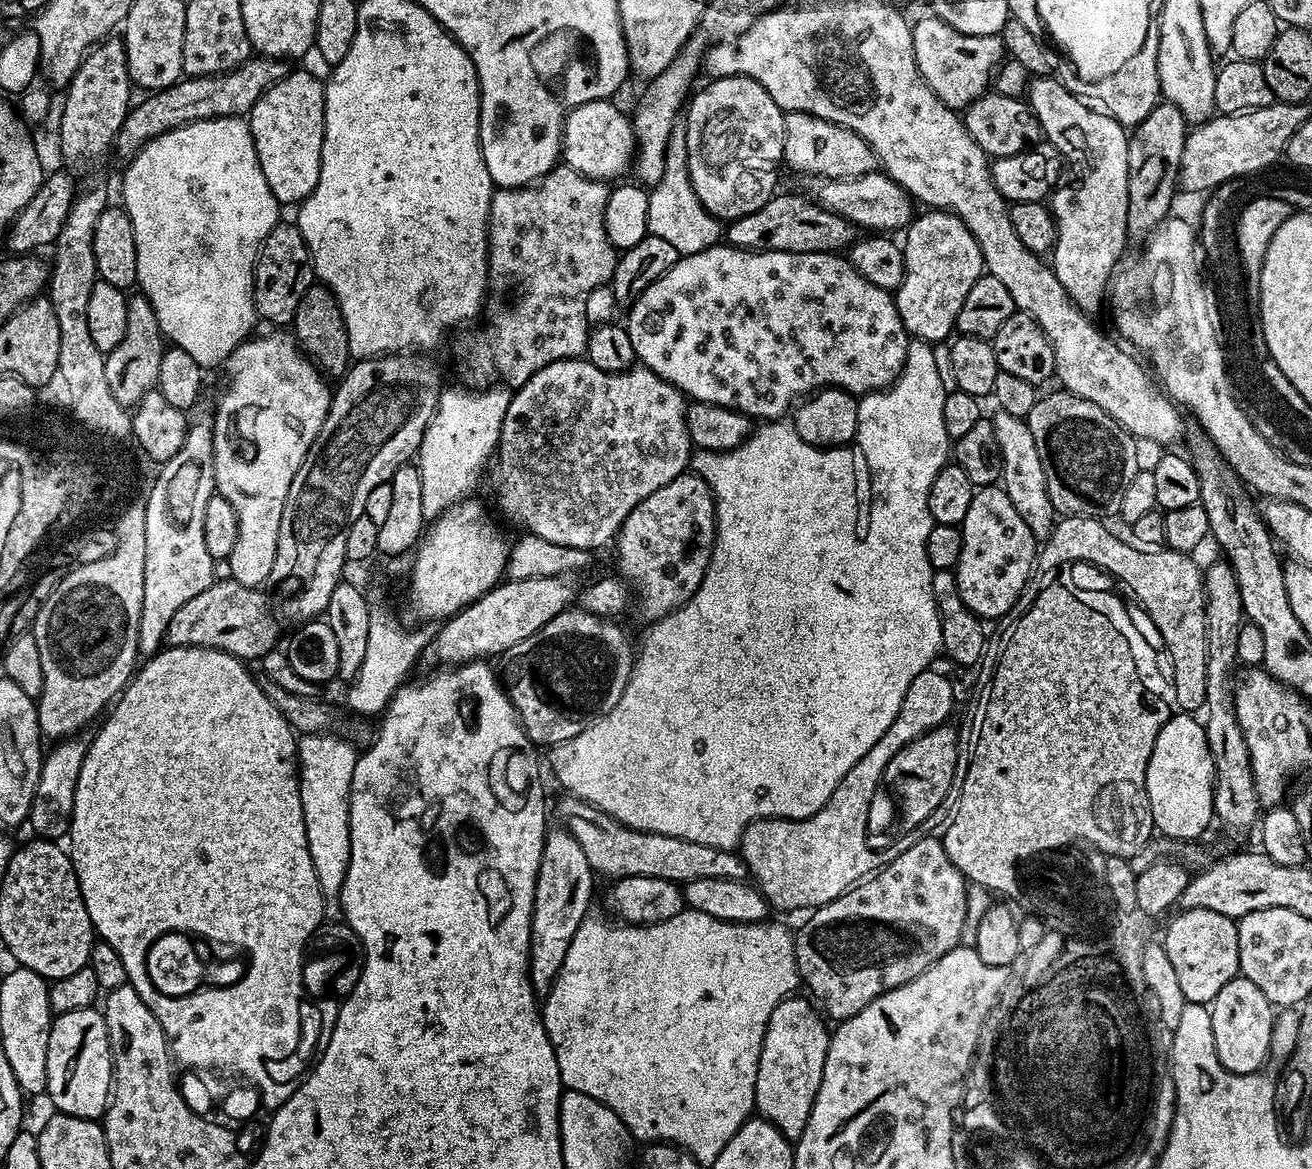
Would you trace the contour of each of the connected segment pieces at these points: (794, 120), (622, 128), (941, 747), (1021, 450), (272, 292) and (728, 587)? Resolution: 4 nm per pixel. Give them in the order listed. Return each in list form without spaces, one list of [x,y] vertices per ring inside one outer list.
[[[789,112],[784,118],[784,160],[798,172],[809,177],[825,176],[831,180],[845,180],[848,176],[861,176],[877,167],[876,156],[861,136],[829,120],[811,116],[808,112]]]
[[[611,99],[591,100],[578,106],[564,117],[562,135],[562,160],[565,165],[578,174],[589,176],[592,180],[612,182],[615,176],[629,171],[636,150],[636,136],[632,132],[629,113],[623,112]]]
[[[941,724],[931,731],[925,732],[909,744],[904,744],[902,750],[894,754],[894,758],[887,763],[884,771],[885,783],[896,801],[898,818],[902,828],[916,828],[936,810],[948,793],[954,772],[956,772],[959,749],[959,733],[953,726]]]
[[[997,411],[995,415],[991,417],[991,422],[1002,461],[1004,493],[1008,495],[1010,502],[1014,502],[1014,510],[1022,514],[1022,522],[1030,526],[1037,541],[1043,542],[1051,534],[1058,513],[1052,507],[1050,494],[1046,490],[1046,470],[1042,470],[1042,458],[1038,458],[1038,446],[1034,443],[1034,434],[1030,434],[1027,419],[1002,411]]]
[[[281,222],[270,230],[256,257],[256,273],[252,279],[252,297],[256,303],[256,315],[261,321],[269,320],[272,326],[291,325],[294,314],[298,310],[298,302],[306,294],[306,290],[314,283],[312,259],[308,253],[306,242],[296,228],[295,223]]]
[[[913,339],[909,343],[904,369],[900,371],[898,379],[889,388],[881,388],[879,392],[865,392],[859,397],[854,446],[822,449],[804,442],[791,423],[764,422],[753,430],[744,441],[734,448],[726,449],[725,452],[693,451],[690,457],[691,471],[695,475],[701,476],[710,485],[712,495],[716,497],[716,545],[712,548],[710,566],[702,578],[702,586],[698,586],[696,593],[681,608],[675,608],[670,615],[662,617],[649,627],[652,629],[645,634],[644,645],[641,648],[639,645],[638,655],[632,666],[632,677],[626,682],[626,690],[622,690],[622,698],[618,698],[614,710],[610,710],[602,718],[598,718],[590,726],[586,726],[586,730],[582,730],[582,734],[574,734],[574,738],[570,738],[566,742],[551,745],[549,752],[552,753],[548,756],[548,764],[552,767],[557,782],[565,788],[563,791],[567,795],[593,804],[599,812],[605,812],[608,816],[613,816],[619,824],[625,824],[626,827],[639,832],[657,832],[674,838],[686,838],[690,842],[702,842],[702,846],[735,849],[739,845],[746,826],[754,820],[769,818],[808,820],[814,814],[818,814],[818,810],[822,810],[826,806],[830,794],[834,794],[838,782],[842,782],[842,778],[846,778],[846,774],[852,769],[854,762],[858,762],[858,758],[862,758],[862,754],[866,754],[866,750],[870,750],[870,746],[874,746],[874,742],[878,742],[878,738],[882,738],[882,734],[886,734],[886,730],[890,730],[890,722],[894,722],[894,718],[898,718],[898,710],[906,698],[906,690],[910,686],[910,682],[914,682],[914,678],[918,678],[918,674],[929,671],[935,665],[932,663],[935,662],[936,655],[939,657],[942,652],[942,626],[934,602],[934,586],[932,585],[934,569],[926,554],[926,538],[930,538],[930,530],[934,523],[928,505],[930,486],[934,482],[934,478],[938,478],[938,470],[942,470],[945,464],[949,463],[950,439],[942,418],[943,403],[948,396],[946,387],[944,388],[946,376],[942,371],[941,361],[940,364],[936,361],[936,352],[932,348],[935,347],[929,341]]]

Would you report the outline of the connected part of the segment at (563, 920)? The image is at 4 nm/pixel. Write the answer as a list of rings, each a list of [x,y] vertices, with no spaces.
[[[555,826],[543,833],[540,845],[540,865],[534,886],[534,910],[532,911],[532,937],[528,951],[528,973],[532,988],[537,997],[548,995],[552,984],[558,978],[558,970],[562,970],[562,961],[566,958],[566,950],[570,950],[570,938],[578,934],[578,926],[590,915],[588,908],[592,904],[592,887],[595,886],[597,877],[594,875],[590,862],[586,862],[586,854],[582,846],[578,846],[578,838],[570,834],[567,828]]]

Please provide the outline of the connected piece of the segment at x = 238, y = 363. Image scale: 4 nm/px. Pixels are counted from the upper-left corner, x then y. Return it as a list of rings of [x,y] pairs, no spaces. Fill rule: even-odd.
[[[280,330],[273,332],[276,332],[273,336],[253,335],[228,355],[228,385],[216,404],[216,416],[211,417],[216,490],[234,506],[234,514],[238,514],[238,542],[234,542],[226,567],[232,571],[231,579],[250,588],[260,588],[270,570],[274,570],[278,526],[282,526],[282,510],[286,506],[286,494],[290,494],[290,482],[294,482],[294,474],[298,474],[310,446],[318,438],[322,422],[326,422],[333,394],[324,373],[301,352],[295,339],[291,335],[283,336]]]

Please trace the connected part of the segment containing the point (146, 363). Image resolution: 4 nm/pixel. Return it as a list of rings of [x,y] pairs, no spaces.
[[[143,294],[128,296],[128,313],[126,314],[126,334],[114,350],[110,350],[104,357],[106,362],[106,382],[114,398],[123,408],[132,410],[139,404],[140,399],[147,396],[156,388],[158,382],[158,366],[162,366],[162,354],[166,341],[160,330],[158,314],[154,314],[154,306]]]

